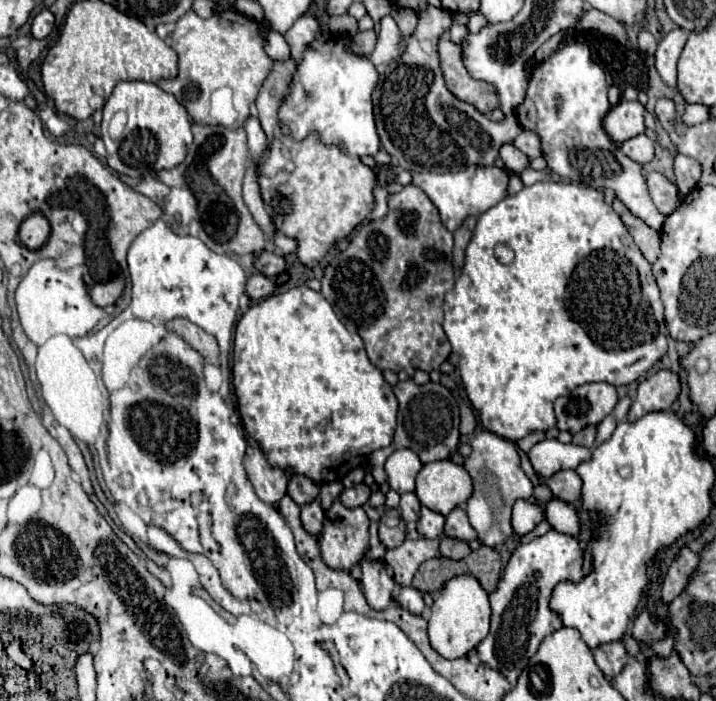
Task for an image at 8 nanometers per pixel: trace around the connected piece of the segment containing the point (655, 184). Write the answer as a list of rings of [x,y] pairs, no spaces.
[[[647,172],[645,174],[645,180],[647,180],[647,188],[649,188],[649,196],[653,200],[653,204],[657,206],[657,210],[661,214],[671,214],[679,204],[681,204],[681,192],[679,188],[669,182],[663,174],[659,172]]]

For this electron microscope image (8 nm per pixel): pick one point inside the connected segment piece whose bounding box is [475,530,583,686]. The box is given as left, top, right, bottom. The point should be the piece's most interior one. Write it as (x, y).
(521, 618)

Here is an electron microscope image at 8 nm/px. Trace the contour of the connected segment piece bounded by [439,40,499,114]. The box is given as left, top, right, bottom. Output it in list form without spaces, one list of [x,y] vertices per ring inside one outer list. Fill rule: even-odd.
[[[449,40],[445,48],[439,48],[439,58],[443,60],[441,70],[445,76],[447,88],[459,100],[473,104],[483,114],[489,114],[493,108],[499,106],[497,92],[493,90],[493,86],[479,82],[479,80],[473,80],[461,62],[461,50],[451,48],[451,46],[455,46],[455,44]]]

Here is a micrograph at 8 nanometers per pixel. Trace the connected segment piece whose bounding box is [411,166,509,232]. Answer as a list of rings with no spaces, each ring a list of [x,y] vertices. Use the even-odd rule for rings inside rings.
[[[471,166],[459,172],[447,172],[447,174],[433,174],[433,172],[415,172],[411,184],[419,186],[431,202],[437,206],[441,220],[449,232],[455,232],[461,222],[469,214],[483,214],[487,208],[495,206],[499,200],[507,196],[507,182],[509,182],[509,172],[497,166]]]

